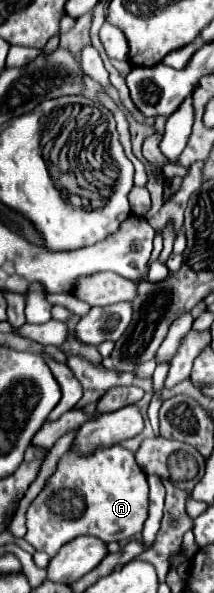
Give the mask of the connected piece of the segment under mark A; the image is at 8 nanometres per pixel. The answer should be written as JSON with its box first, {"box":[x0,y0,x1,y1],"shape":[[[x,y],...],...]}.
{"box":[24,445,148,557],"shape":[[[122,445],[100,449],[88,457],[76,453],[64,453],[56,473],[46,487],[34,499],[26,511],[26,535],[24,539],[50,557],[56,551],[80,535],[94,535],[104,543],[126,541],[138,535],[148,517],[148,479],[144,469],[134,461],[134,453]]]}

